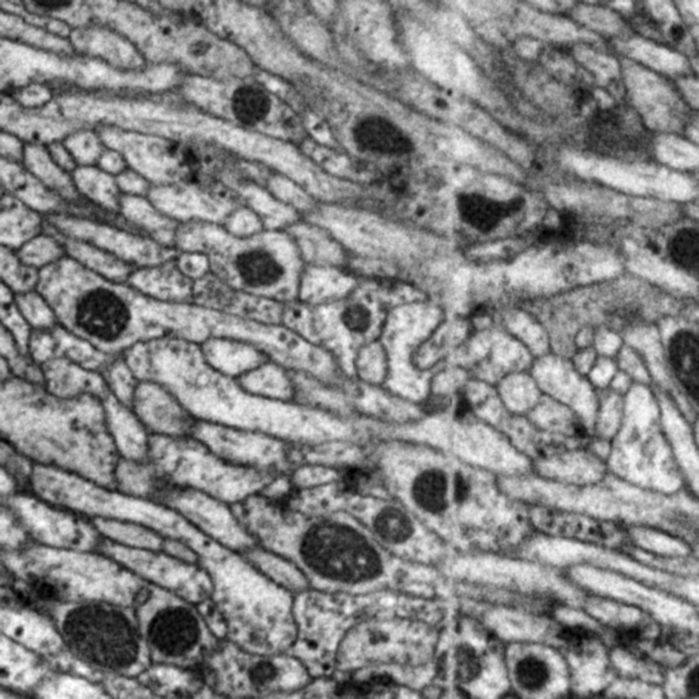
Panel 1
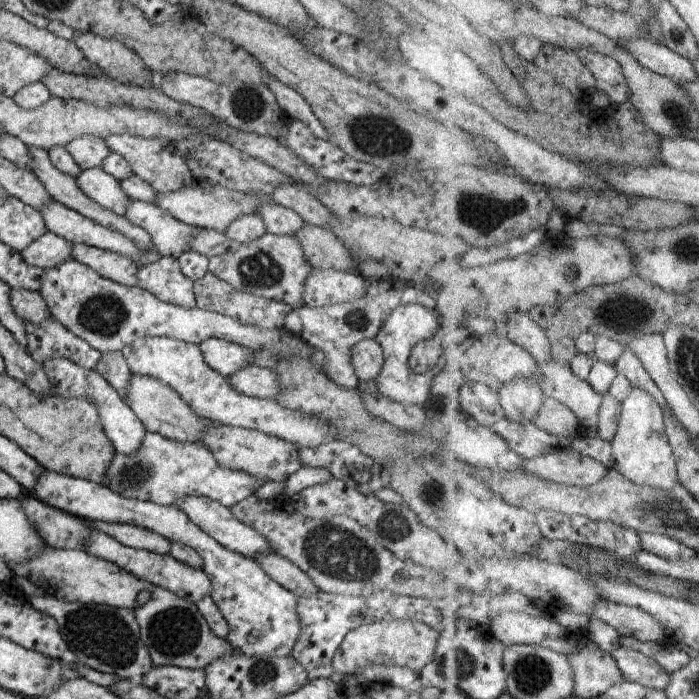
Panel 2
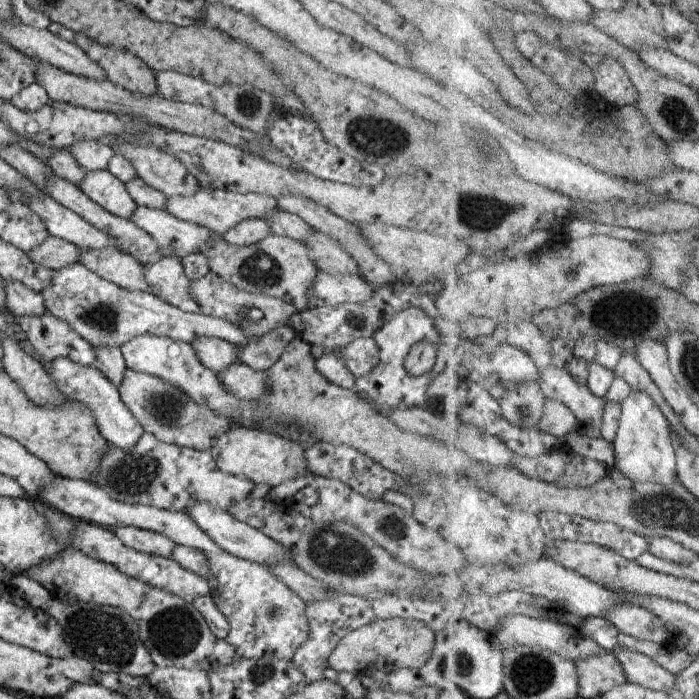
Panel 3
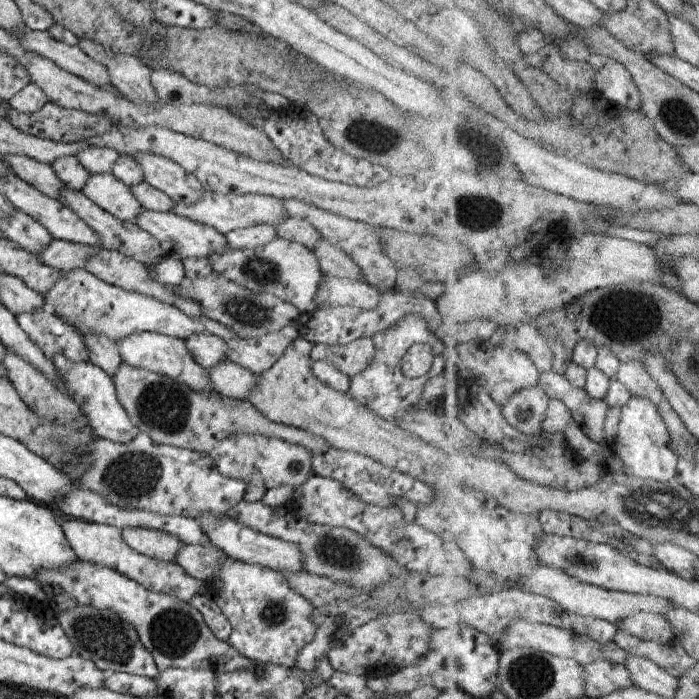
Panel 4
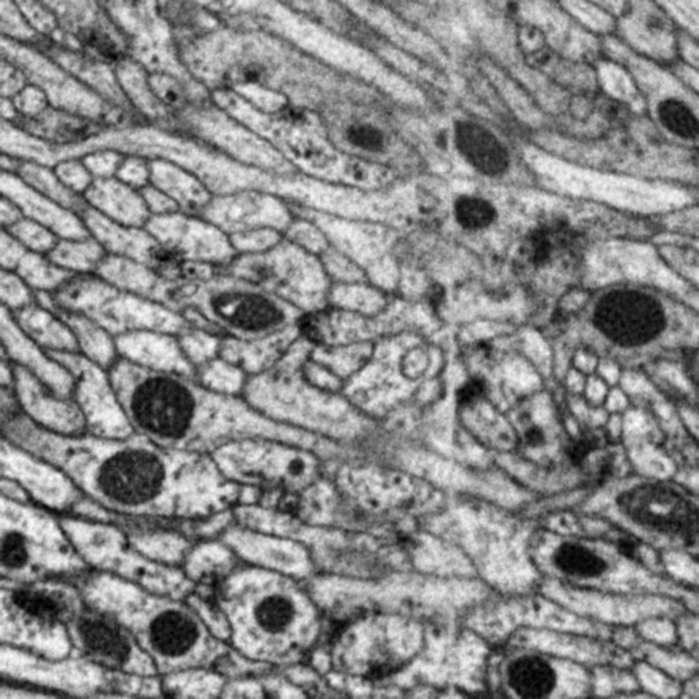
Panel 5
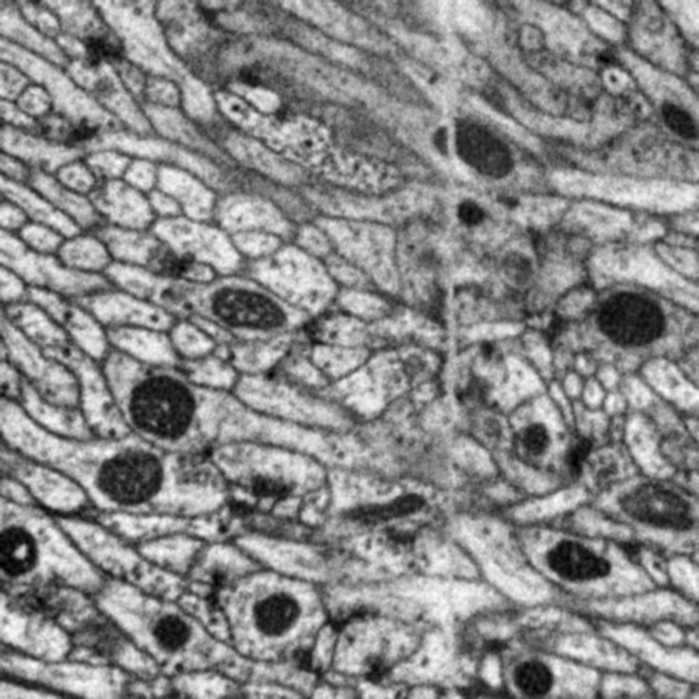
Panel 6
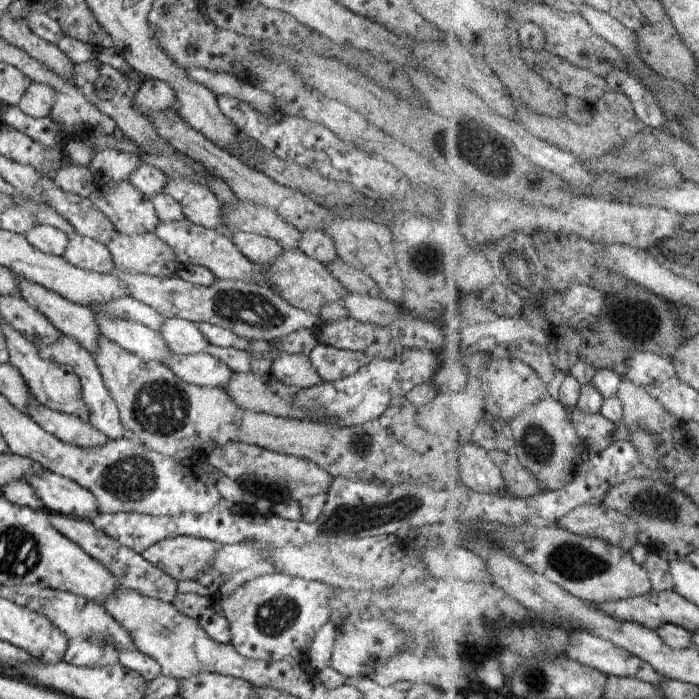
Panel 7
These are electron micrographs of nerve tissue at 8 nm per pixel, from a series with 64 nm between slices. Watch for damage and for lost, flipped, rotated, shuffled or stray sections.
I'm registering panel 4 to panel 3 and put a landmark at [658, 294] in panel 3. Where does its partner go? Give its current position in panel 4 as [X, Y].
[658, 294]

